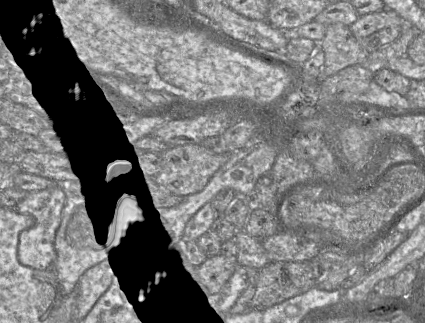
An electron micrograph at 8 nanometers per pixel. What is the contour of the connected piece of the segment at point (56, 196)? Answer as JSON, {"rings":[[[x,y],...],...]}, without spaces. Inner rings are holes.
{"rings":[[[55,184],[40,191],[29,192],[16,206],[16,210],[23,214],[30,214],[35,219],[35,225],[20,233],[18,245],[18,259],[24,266],[39,270],[53,269],[57,253],[55,237],[62,219],[64,205],[67,202],[66,184]]]}

